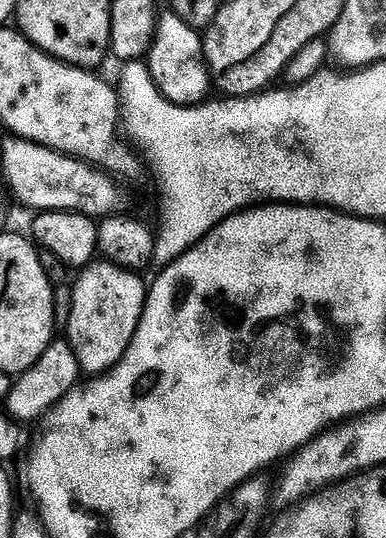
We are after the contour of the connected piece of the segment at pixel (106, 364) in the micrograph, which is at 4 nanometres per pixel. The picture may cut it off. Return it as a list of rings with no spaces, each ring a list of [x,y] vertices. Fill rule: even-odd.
[[[107,261],[91,262],[79,275],[74,287],[72,283],[72,309],[64,335],[76,353],[79,368],[85,374],[87,371],[87,376],[97,377],[111,371],[124,357],[142,320],[148,287],[142,284],[141,274]]]

